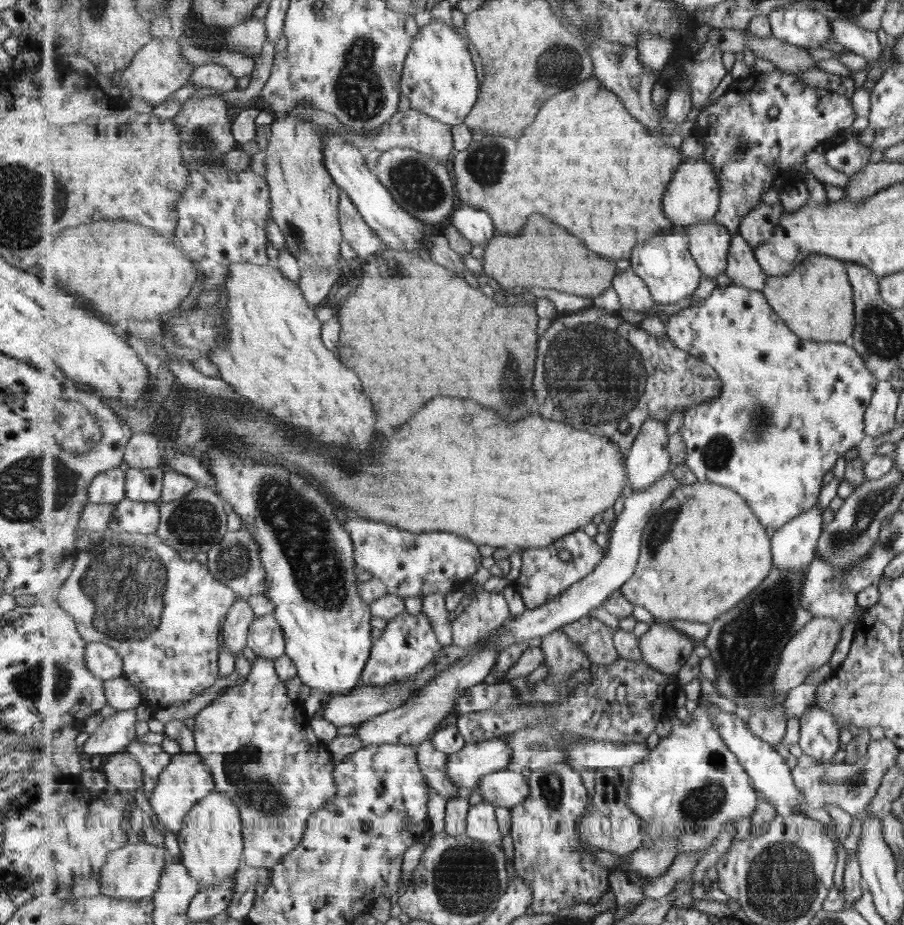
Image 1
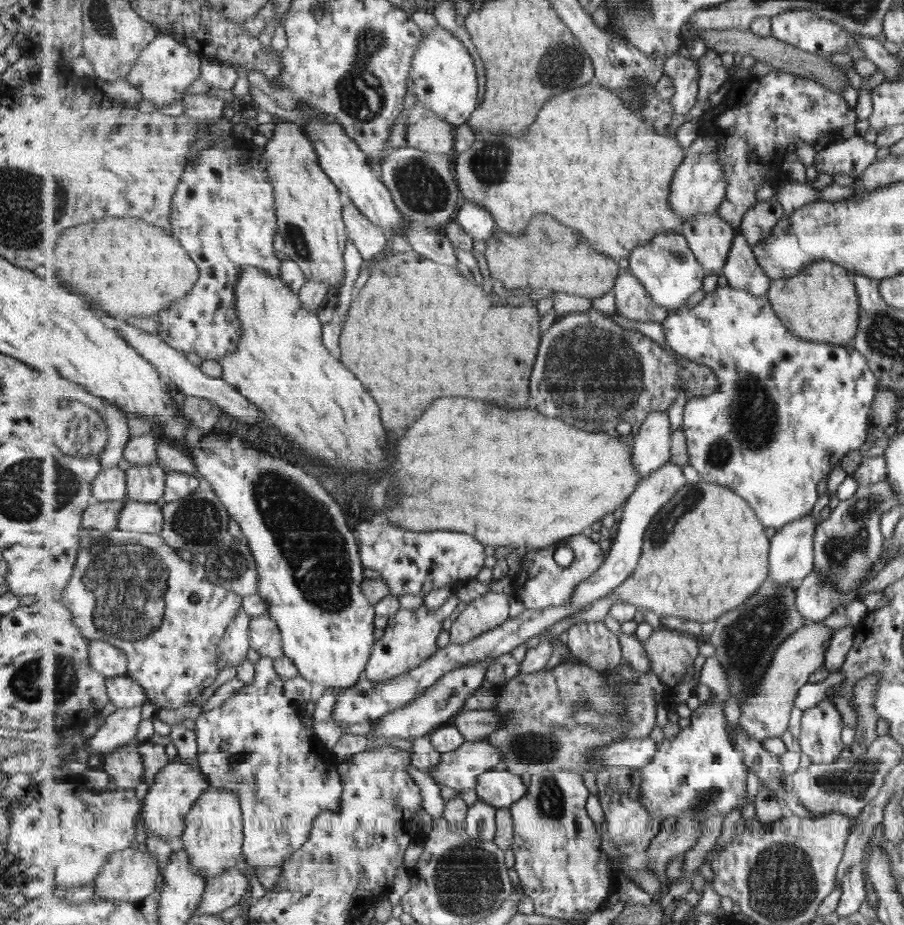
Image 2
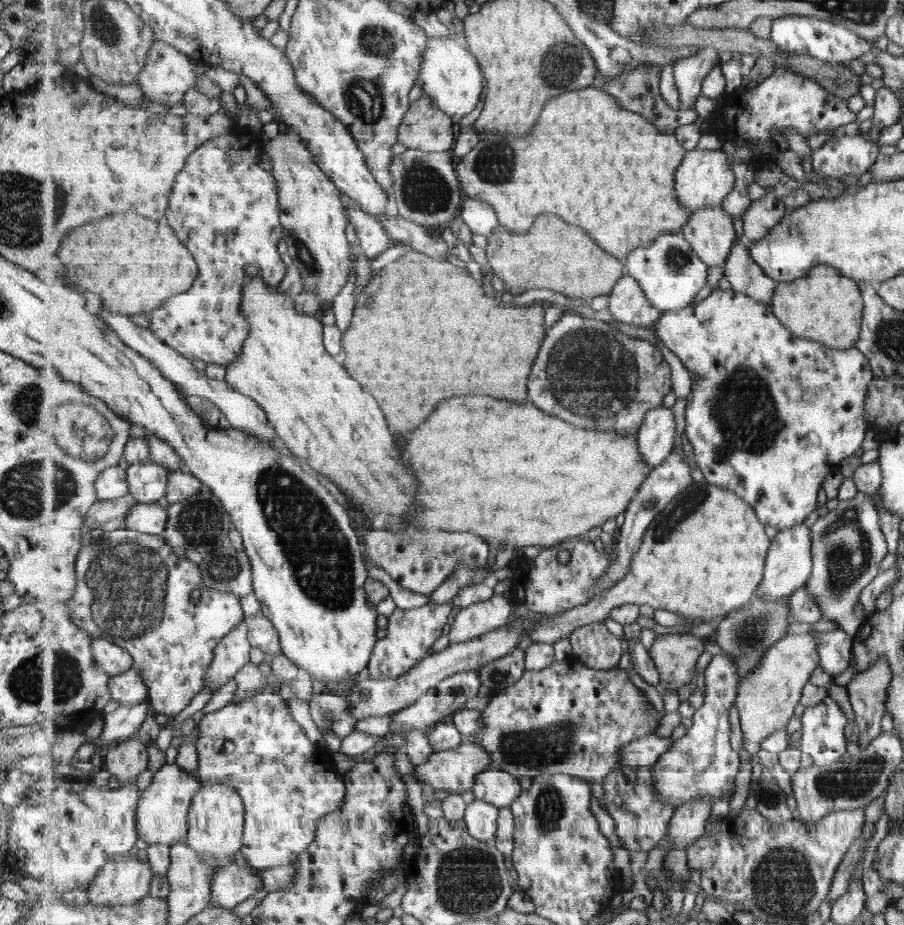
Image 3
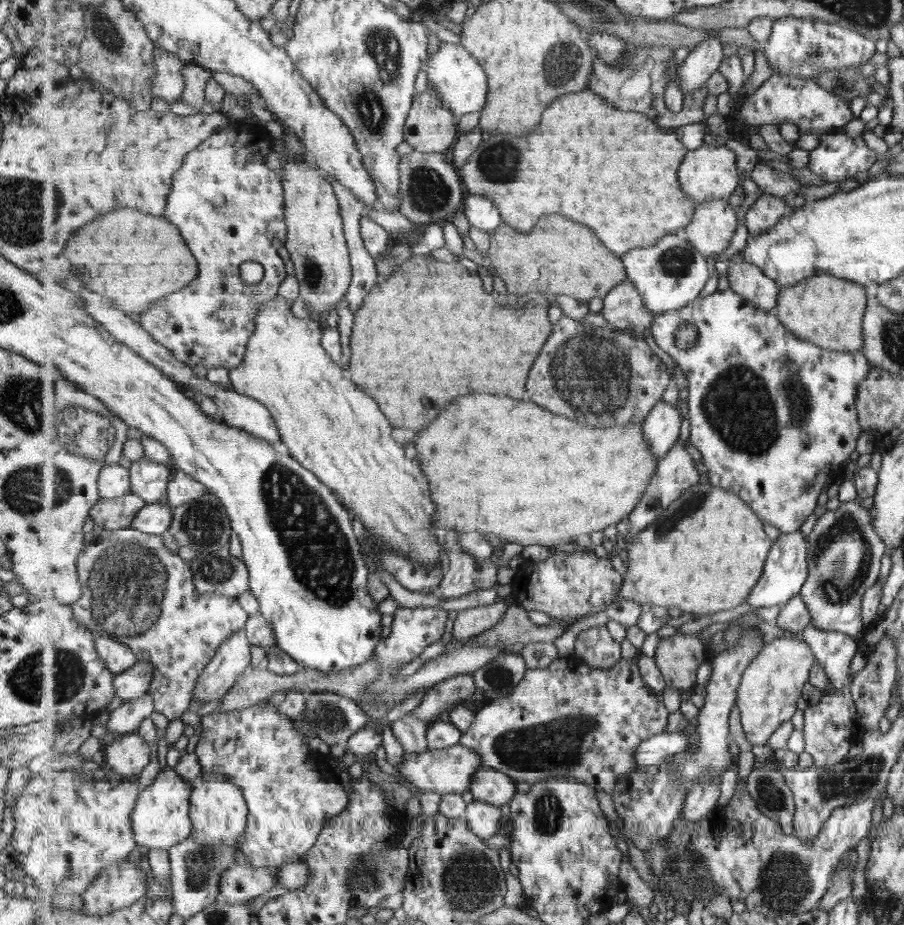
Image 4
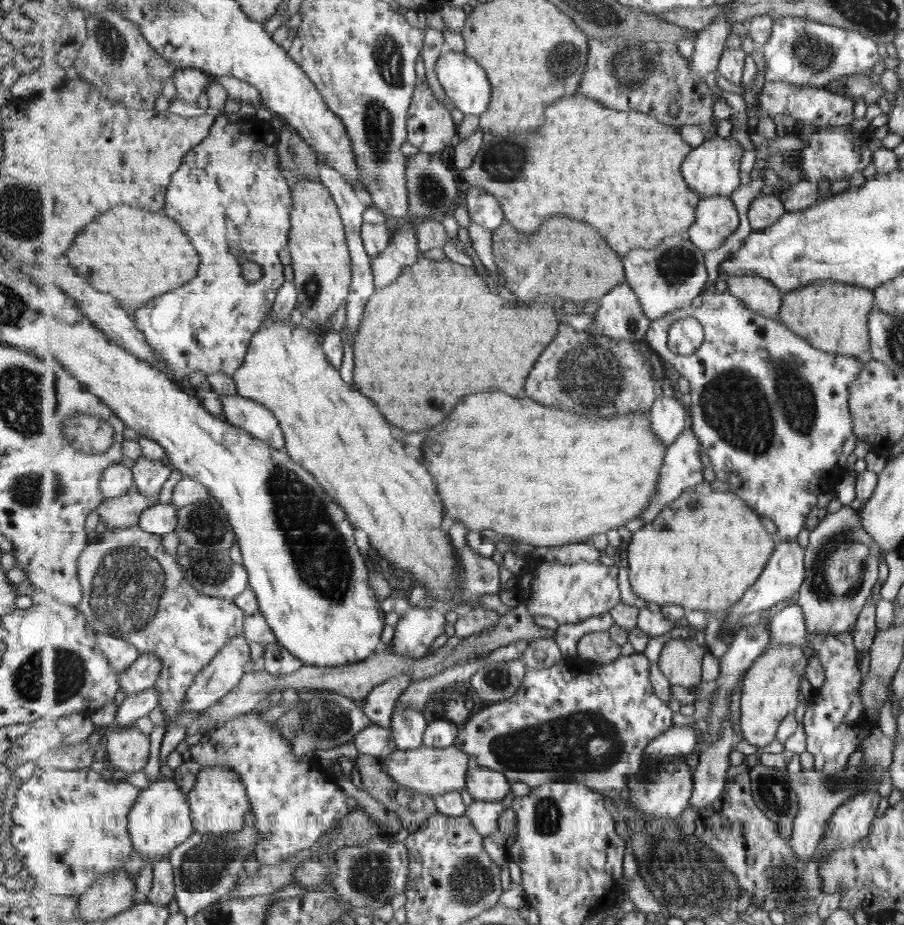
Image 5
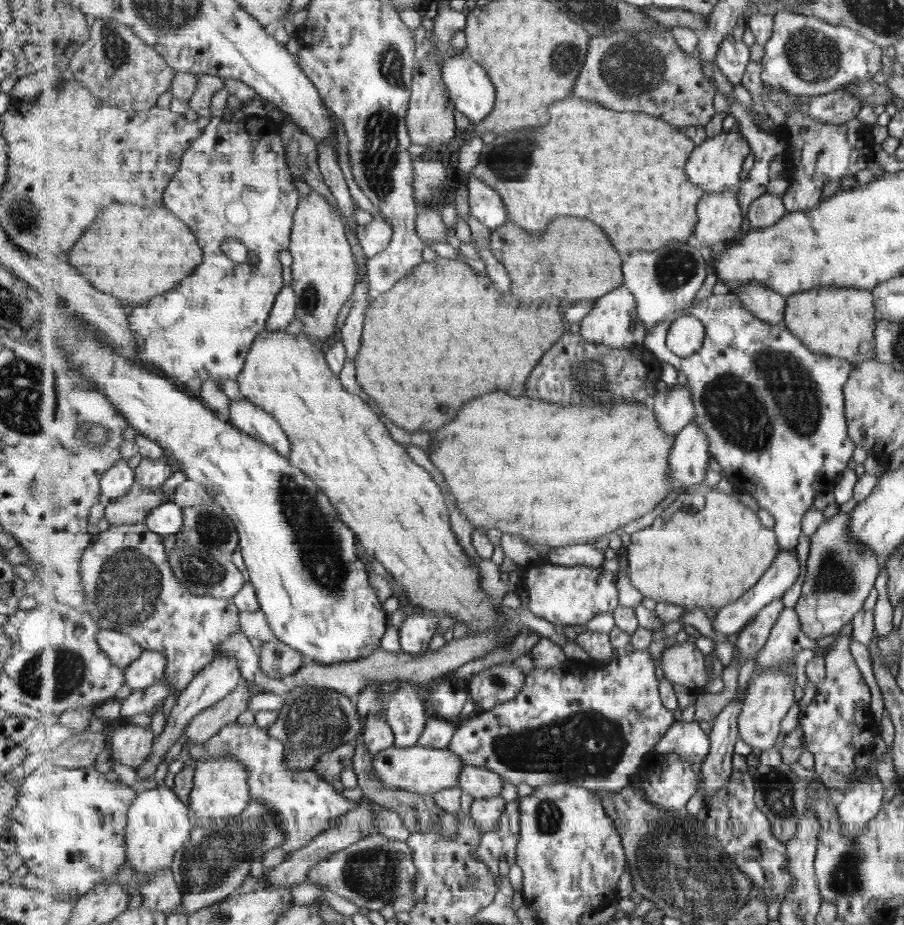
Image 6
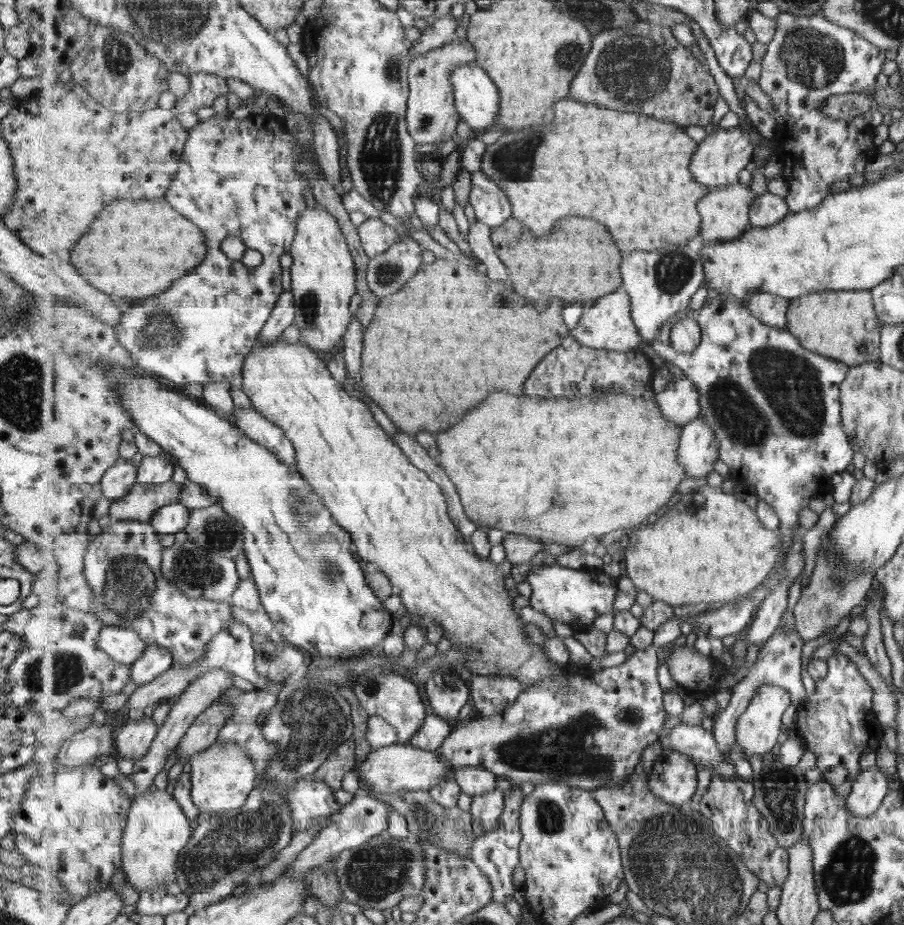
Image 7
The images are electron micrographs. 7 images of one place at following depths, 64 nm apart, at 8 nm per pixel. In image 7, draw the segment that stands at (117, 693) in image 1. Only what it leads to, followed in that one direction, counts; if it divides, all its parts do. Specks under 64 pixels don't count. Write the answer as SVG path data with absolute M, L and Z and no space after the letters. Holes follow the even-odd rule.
M148 646L143 656L132 664L131 676L133 683L143 687L158 676L167 673L174 664L173 653L162 646Z

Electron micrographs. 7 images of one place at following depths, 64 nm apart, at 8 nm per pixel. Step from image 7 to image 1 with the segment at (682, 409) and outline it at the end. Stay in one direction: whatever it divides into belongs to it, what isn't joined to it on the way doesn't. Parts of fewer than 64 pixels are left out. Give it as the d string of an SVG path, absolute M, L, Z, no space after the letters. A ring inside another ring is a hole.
M652 417L644 422L643 430L635 439L635 446L626 455L630 494L649 488L663 479L673 468L669 454L669 434L666 422Z

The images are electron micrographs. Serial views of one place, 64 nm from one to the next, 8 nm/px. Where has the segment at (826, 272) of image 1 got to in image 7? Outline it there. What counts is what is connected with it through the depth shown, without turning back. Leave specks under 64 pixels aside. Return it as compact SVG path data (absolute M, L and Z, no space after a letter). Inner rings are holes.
M821 291L820 293L811 293L805 297L794 298L789 301L788 330L796 338L799 338L804 347L827 358L843 361L850 367L881 360L882 328L884 323L879 318L877 307L874 305L874 295L871 291Z

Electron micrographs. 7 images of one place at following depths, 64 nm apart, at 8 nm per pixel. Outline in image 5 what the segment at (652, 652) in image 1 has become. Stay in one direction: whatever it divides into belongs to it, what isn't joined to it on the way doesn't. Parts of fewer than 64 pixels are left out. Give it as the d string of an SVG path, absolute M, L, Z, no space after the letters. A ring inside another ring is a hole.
M669 639L659 655L660 670L672 686L693 690L697 684L701 684L701 664L705 658L705 649L696 639Z

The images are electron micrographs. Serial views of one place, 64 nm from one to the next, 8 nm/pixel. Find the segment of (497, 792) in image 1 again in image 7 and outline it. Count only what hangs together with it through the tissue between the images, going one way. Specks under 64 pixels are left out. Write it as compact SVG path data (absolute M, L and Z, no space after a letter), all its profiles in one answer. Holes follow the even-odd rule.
M457 767L454 774L462 792L471 797L490 793L497 788L497 775L483 767Z

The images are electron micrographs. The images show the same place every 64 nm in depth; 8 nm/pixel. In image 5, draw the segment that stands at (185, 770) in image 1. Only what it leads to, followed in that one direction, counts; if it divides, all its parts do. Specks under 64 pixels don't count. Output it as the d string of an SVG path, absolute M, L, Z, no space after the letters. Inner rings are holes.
M175 775L170 778L159 777L141 790L130 813L129 833L134 842L134 850L143 854L151 865L155 861L169 859L170 852L189 840L195 832L188 795L175 780Z

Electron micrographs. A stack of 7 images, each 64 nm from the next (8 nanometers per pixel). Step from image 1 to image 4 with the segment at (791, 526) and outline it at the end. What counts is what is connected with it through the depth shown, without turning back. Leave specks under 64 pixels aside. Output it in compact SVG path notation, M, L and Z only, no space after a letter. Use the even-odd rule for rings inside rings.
M800 529L794 533L781 533L770 550L763 576L751 591L747 602L741 610L783 606L788 600L796 597L801 592L805 582L807 582L810 573L808 546L808 536L806 537Z

